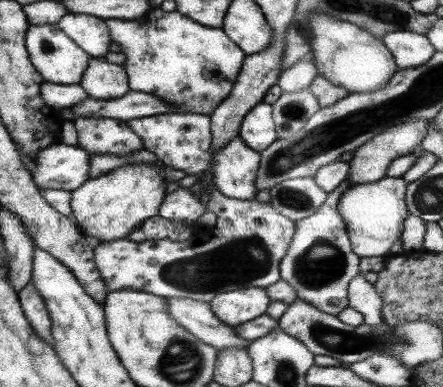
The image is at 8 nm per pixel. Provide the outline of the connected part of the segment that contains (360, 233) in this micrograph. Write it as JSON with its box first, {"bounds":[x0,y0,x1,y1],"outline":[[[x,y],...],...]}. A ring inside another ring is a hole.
{"bounds":[337,176,409,259],"outline":[[[386,176],[377,182],[353,184],[341,194],[337,210],[347,225],[351,249],[357,257],[363,259],[385,256],[393,244],[400,240],[405,219],[409,215],[405,202],[407,185],[403,177]]]}

